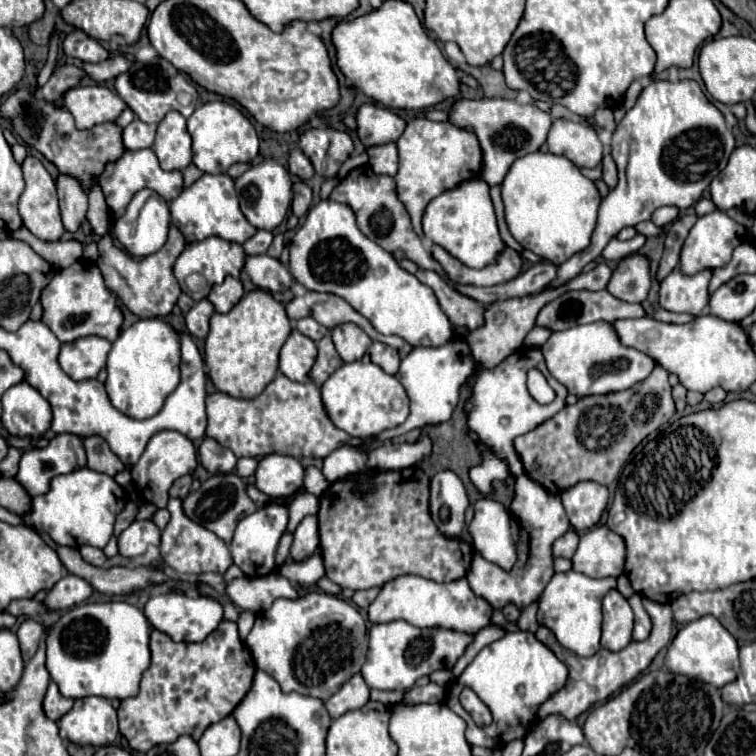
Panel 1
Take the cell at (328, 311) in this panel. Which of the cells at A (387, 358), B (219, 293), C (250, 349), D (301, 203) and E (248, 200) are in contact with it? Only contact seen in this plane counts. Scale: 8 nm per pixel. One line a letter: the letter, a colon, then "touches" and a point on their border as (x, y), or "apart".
A: touches (389, 345)
B: apart
C: touches (286, 315)
D: apart
E: apart

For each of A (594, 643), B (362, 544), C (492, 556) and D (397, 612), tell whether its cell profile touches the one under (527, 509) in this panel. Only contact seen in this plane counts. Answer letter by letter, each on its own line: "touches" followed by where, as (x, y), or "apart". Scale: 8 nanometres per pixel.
A: touches (545, 586)
B: touches (470, 564)
C: touches (517, 549)
D: touches (479, 594)

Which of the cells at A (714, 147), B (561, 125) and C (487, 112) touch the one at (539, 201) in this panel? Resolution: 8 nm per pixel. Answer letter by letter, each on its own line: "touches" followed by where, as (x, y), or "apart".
A: touches (590, 237)
B: touches (566, 158)
C: touches (514, 161)

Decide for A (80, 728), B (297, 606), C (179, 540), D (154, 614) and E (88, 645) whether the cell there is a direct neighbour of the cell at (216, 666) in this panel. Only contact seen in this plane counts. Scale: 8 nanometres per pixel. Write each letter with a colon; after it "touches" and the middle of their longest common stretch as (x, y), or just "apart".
A: touches (117, 724)
B: touches (251, 654)
C: apart
D: touches (185, 640)
E: touches (145, 670)

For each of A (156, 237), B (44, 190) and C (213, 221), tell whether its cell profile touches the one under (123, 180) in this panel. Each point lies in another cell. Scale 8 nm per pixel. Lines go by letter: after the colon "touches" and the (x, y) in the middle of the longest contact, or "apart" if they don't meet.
A: touches (136, 193)
B: apart
C: touches (176, 197)

